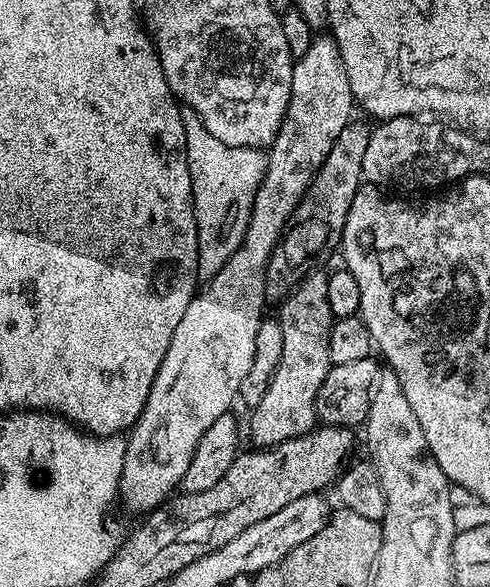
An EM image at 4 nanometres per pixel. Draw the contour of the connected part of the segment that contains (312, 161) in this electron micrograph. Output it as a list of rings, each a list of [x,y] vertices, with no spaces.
[[[315,37],[304,56],[294,63],[290,103],[280,124],[280,132],[268,148],[266,171],[254,197],[254,207],[244,240],[224,264],[224,268],[220,268],[220,272],[216,272],[205,283],[206,290],[205,286],[199,289],[188,304],[176,332],[172,332],[172,344],[168,344],[168,352],[164,352],[164,360],[156,372],[156,380],[152,380],[144,412],[140,412],[138,421],[128,431],[118,498],[137,516],[149,514],[179,489],[188,464],[192,464],[196,444],[200,444],[200,436],[204,436],[204,432],[208,432],[208,428],[212,428],[212,424],[216,424],[220,416],[231,413],[230,405],[235,405],[244,376],[247,376],[253,357],[256,356],[256,336],[268,305],[266,269],[272,252],[278,247],[286,223],[300,204],[304,192],[310,187],[310,181],[316,176],[320,164],[324,164],[324,156],[332,152],[336,136],[340,136],[344,127],[351,125],[350,113],[356,110],[354,93],[348,84],[337,44],[333,37],[325,37]]]

